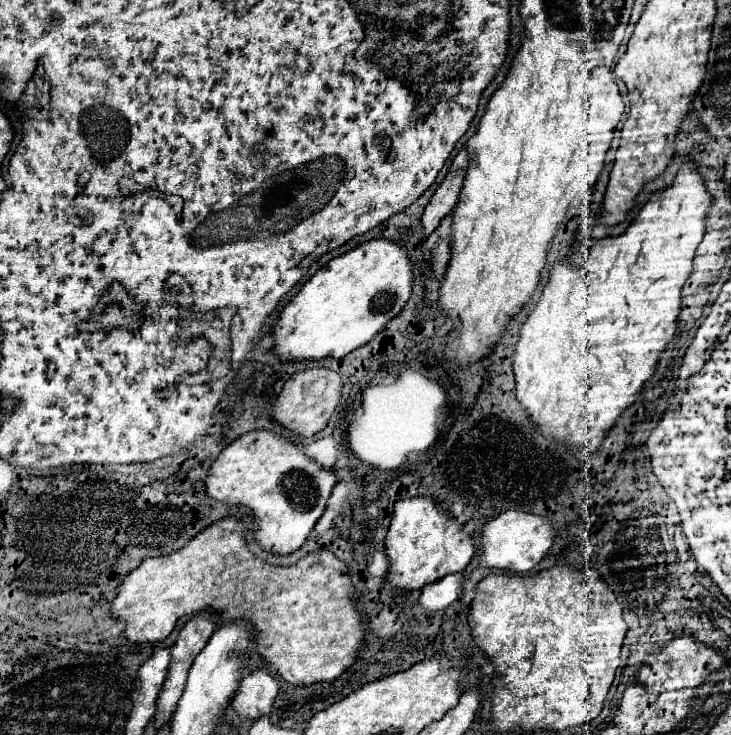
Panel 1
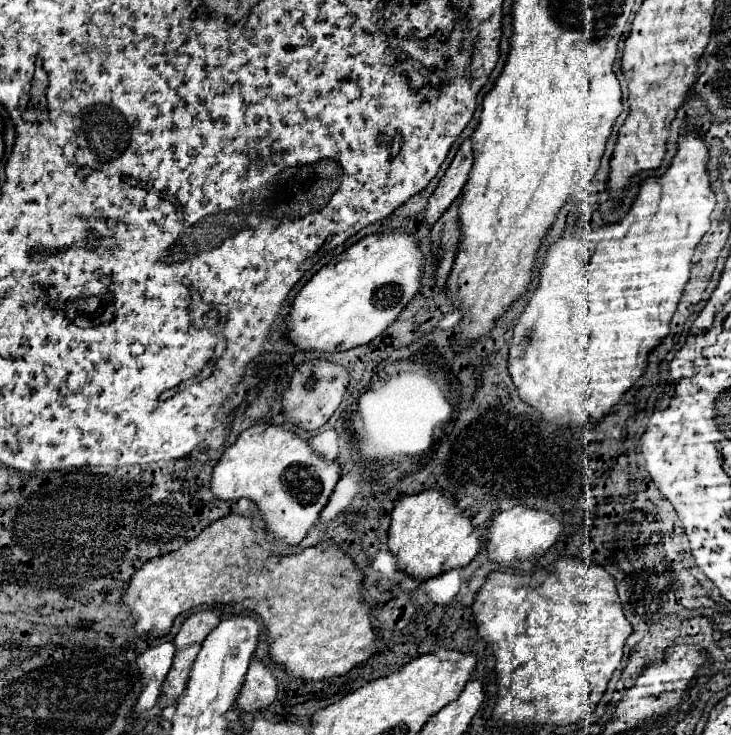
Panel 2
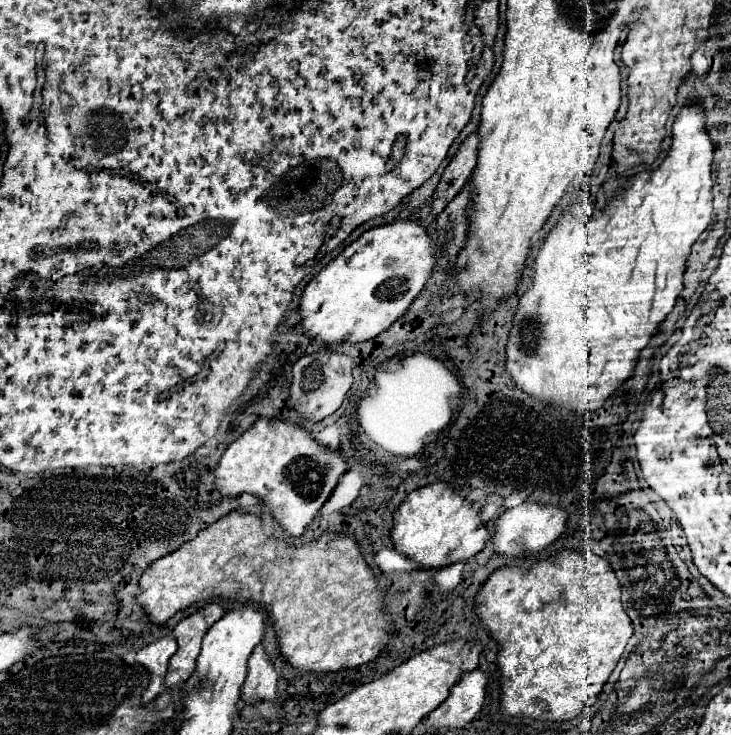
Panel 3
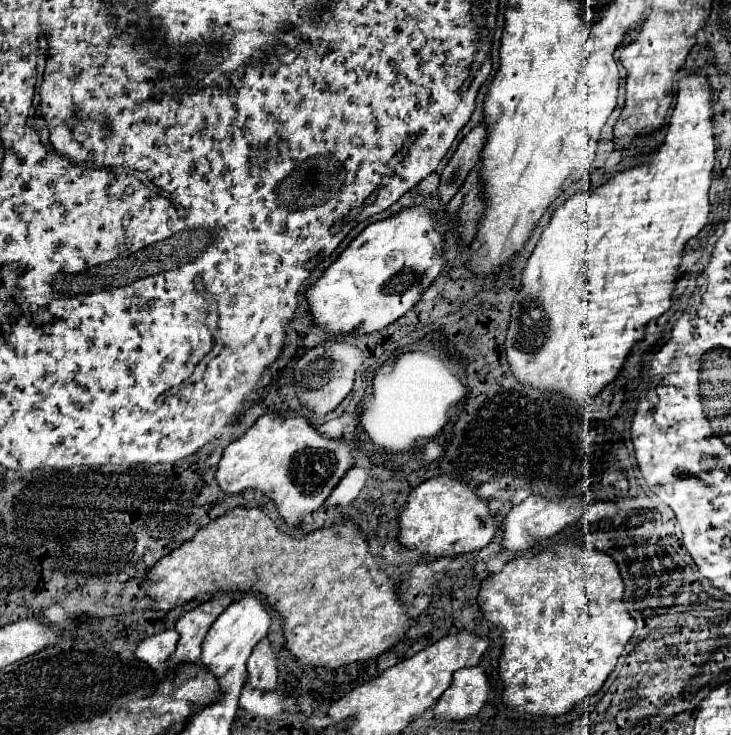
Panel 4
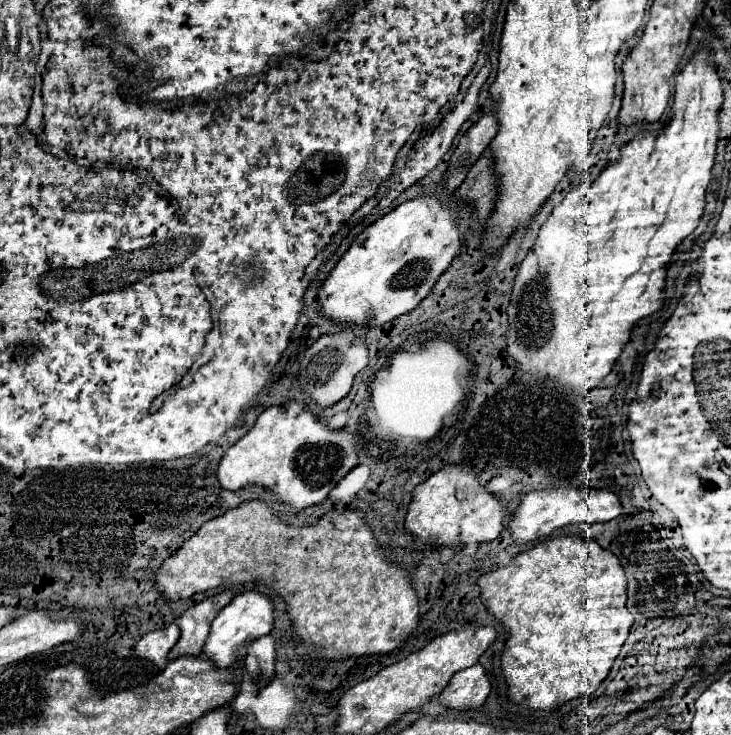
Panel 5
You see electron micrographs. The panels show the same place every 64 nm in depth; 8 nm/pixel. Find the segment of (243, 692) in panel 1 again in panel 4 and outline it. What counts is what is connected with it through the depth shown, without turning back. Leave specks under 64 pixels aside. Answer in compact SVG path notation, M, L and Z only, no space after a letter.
M264 638L256 648L252 650L252 656L248 658L248 686L270 692L276 688L278 670L276 670L276 656L270 646L270 640Z

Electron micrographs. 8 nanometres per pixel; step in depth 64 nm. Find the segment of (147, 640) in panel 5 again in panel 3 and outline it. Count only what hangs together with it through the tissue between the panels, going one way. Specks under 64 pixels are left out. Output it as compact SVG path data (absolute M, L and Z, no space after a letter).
M166 636L166 638L160 638L160 640L144 646L136 654L136 662L142 664L150 672L150 684L142 694L142 704L150 704L152 700L156 700L160 696L162 682L164 682L164 676L168 670L168 660L176 652L176 648L178 648L176 638Z

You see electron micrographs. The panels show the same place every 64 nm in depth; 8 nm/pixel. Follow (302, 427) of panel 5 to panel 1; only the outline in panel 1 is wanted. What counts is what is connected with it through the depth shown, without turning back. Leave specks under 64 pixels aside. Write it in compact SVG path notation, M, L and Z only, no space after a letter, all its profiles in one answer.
M252 430L242 434L232 444L228 444L220 456L212 462L206 476L206 494L212 500L224 502L228 506L246 506L254 514L254 538L256 542L268 550L282 556L288 556L302 548L308 534L312 532L318 518L324 514L326 500L336 486L336 476L332 470L324 470L316 466L312 458L304 454L304 450L290 440L278 438L270 430Z

